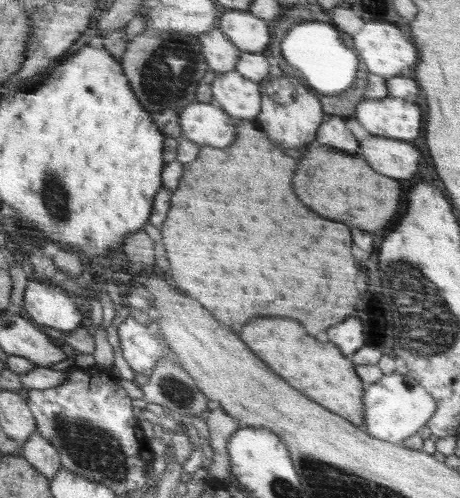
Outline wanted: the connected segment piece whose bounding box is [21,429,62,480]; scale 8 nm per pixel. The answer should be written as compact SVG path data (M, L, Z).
M38 429L21 446L21 456L28 460L42 475L51 480L62 466L60 454L48 439L40 435Z

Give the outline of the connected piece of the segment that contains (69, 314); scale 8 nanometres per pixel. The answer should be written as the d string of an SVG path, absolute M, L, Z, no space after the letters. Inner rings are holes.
M31 274L23 300L29 320L41 329L50 326L66 334L82 322L76 304L64 289L50 288L50 283L35 280Z

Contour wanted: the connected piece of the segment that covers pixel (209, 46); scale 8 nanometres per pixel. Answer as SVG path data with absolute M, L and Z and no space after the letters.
M217 26L199 38L203 44L203 57L206 58L209 70L218 74L235 70L242 50L236 49L236 44L232 43Z

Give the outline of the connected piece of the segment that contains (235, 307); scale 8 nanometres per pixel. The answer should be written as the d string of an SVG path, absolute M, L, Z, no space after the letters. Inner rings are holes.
M254 120L238 121L235 129L238 137L230 148L218 150L202 145L204 148L198 152L196 162L184 168L180 184L172 194L172 208L168 210L168 218L160 230L170 260L170 274L180 290L196 298L206 310L212 310L212 314L228 326L244 324L254 316L288 316L304 322L304 326L308 326L308 334L314 336L342 322L346 314L356 310L356 264L350 254L350 230L340 222L324 220L300 204L290 190L290 176L296 170L296 160L272 146ZM330 268L338 268L336 274ZM272 294L276 300L270 300Z

